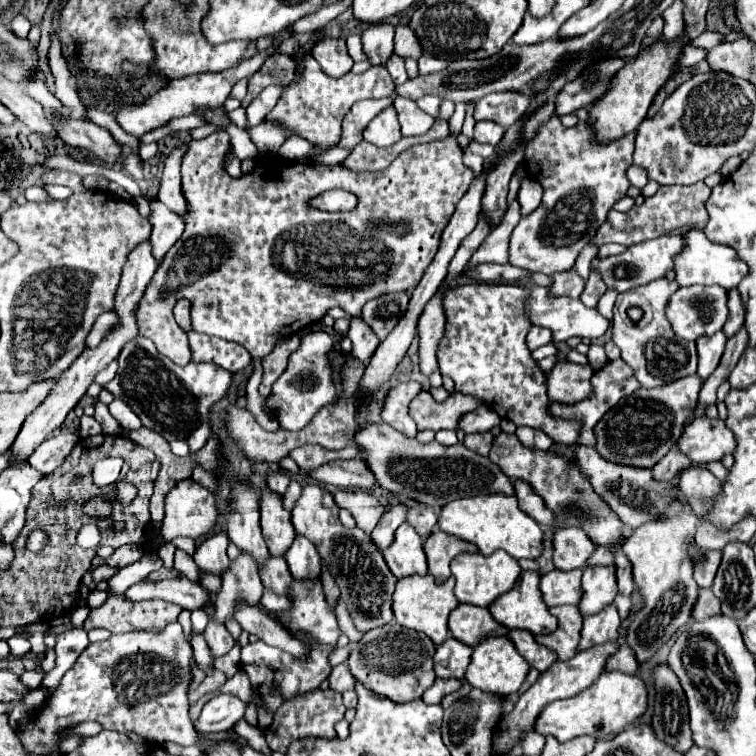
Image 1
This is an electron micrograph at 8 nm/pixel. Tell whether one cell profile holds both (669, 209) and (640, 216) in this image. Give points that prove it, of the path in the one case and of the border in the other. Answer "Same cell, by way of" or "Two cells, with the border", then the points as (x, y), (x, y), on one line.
Same cell, by way of (655, 210)

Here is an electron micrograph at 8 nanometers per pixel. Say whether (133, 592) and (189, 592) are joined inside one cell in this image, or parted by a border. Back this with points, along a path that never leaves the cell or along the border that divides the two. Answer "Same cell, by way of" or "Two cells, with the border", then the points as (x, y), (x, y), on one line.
Same cell, by way of (161, 592)

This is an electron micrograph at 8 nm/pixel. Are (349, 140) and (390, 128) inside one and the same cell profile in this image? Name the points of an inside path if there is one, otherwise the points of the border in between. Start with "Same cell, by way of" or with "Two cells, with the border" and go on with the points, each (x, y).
Two cells, with the border (363, 139), (363, 132), (368, 123), (386, 107), (393, 105)

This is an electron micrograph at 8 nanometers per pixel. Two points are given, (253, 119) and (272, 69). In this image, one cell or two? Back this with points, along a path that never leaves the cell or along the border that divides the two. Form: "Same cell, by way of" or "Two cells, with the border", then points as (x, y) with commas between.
Two cells, with the border (245, 108), (252, 101), (254, 101), (254, 99), (258, 97), (258, 95), (260, 95), (260, 93), (264, 89), (266, 89), (267, 86), (285, 86)

